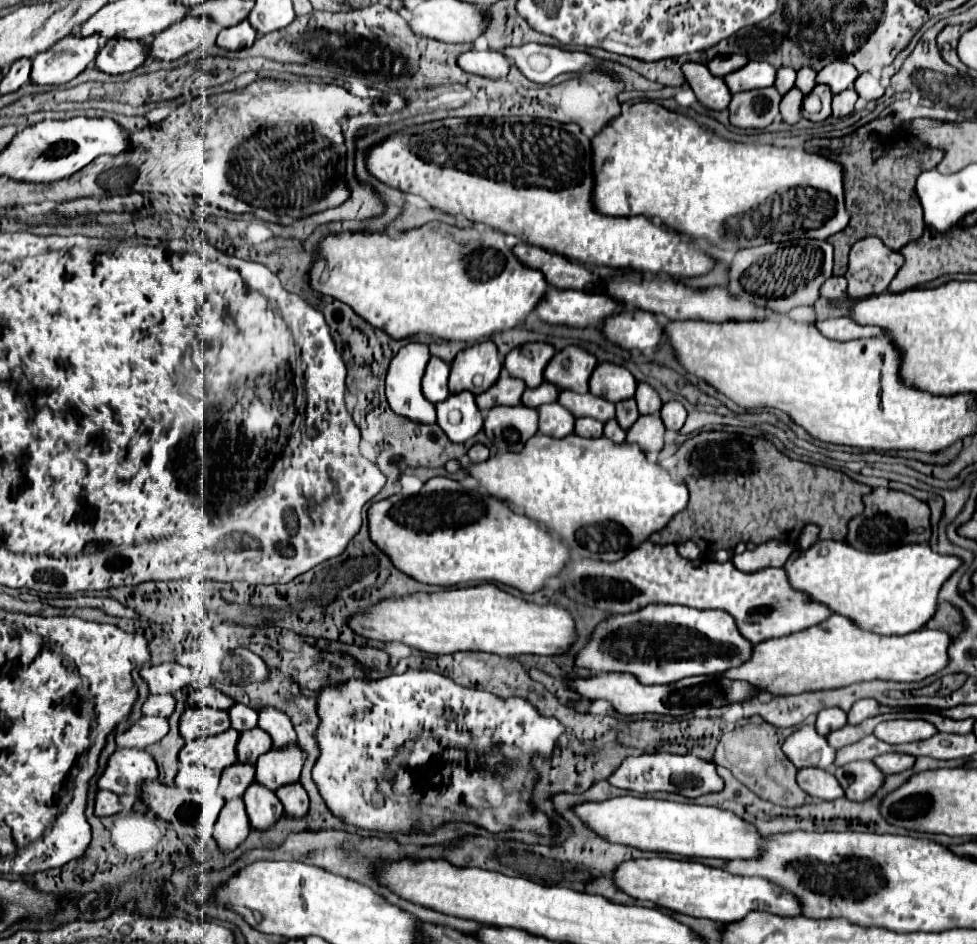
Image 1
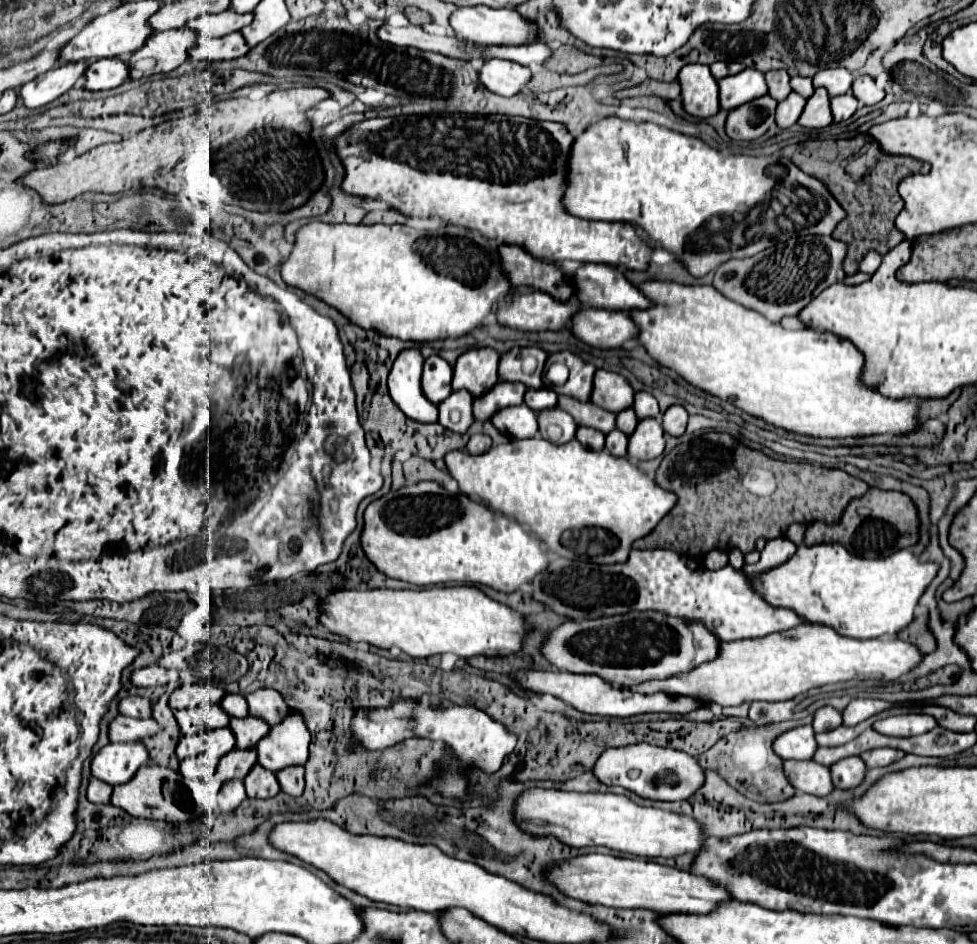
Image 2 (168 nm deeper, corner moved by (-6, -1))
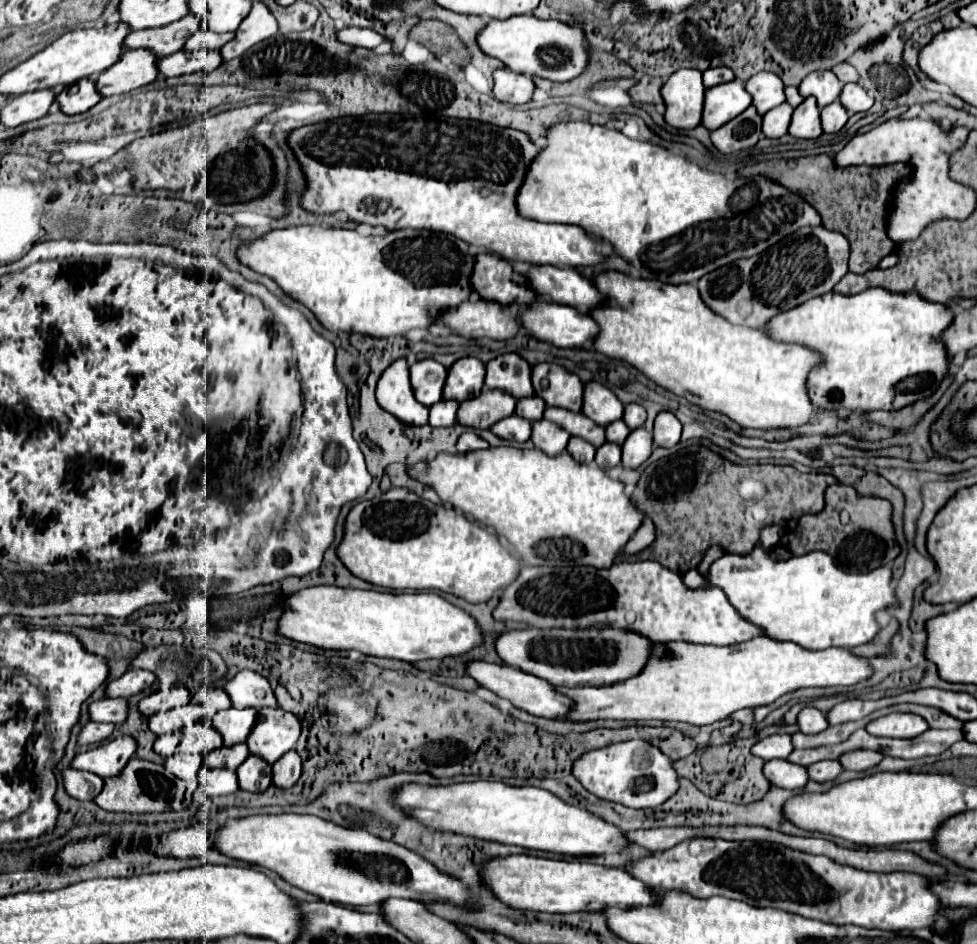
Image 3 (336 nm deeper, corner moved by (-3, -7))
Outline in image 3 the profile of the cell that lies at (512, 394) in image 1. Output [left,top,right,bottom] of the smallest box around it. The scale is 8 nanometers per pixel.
[457,390,515,428]

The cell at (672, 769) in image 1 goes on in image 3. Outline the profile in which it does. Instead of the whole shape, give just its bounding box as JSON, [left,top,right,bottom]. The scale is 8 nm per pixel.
[571,740,677,808]

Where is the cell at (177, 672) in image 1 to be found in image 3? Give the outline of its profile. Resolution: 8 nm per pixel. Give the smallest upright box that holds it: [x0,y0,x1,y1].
[105,668,155,698]

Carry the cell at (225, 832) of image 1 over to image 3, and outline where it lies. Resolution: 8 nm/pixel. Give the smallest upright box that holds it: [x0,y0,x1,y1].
[205,768,239,796]

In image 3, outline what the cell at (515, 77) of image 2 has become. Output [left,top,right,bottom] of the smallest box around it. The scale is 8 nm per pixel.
[493,68,535,104]

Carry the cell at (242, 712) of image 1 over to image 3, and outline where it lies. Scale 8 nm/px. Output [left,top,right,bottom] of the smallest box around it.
[195,686,231,712]

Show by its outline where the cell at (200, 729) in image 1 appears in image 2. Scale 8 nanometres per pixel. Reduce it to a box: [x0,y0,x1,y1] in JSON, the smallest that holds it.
[174,704,230,734]

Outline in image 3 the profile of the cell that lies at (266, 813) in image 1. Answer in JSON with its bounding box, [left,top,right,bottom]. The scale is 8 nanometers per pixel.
[237,756,271,792]

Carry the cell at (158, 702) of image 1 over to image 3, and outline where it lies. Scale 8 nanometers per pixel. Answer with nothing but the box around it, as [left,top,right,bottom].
[89,698,127,724]

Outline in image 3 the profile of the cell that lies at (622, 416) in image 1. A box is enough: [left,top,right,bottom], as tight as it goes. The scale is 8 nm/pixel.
[605,420,629,444]

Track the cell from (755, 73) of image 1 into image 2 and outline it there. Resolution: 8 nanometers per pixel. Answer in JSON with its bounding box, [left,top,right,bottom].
[718,68,768,110]

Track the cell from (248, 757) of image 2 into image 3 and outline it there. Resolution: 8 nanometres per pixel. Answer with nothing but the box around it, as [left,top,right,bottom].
[205,744,249,770]

